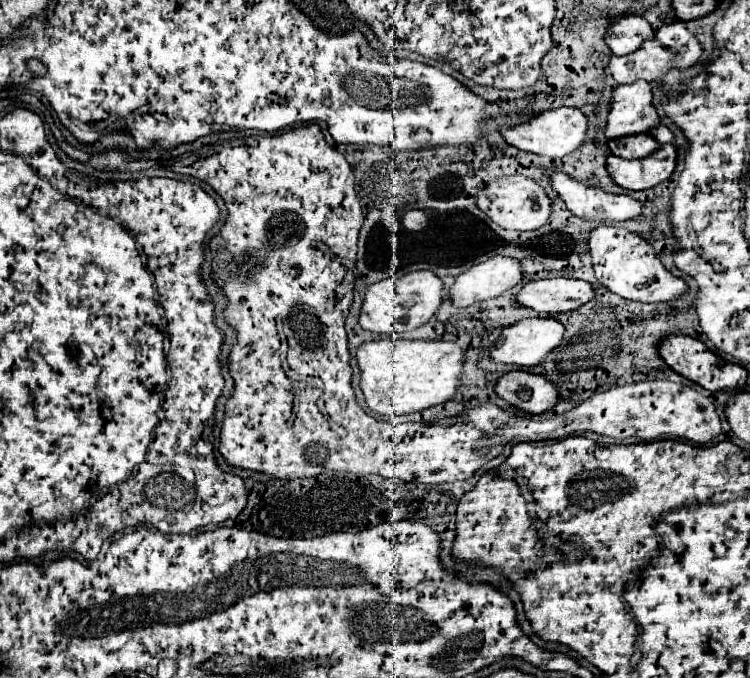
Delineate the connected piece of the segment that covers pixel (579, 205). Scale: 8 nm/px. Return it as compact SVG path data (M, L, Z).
M546 170L552 178L552 188L564 200L566 208L578 218L596 220L596 222L624 222L638 218L644 204L630 198L628 194L610 194L598 188L584 186L568 178L560 170Z

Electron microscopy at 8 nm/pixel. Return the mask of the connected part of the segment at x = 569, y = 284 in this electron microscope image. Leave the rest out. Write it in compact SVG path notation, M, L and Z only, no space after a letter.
M550 278L526 284L518 294L518 304L536 312L570 312L596 298L596 288L586 280Z

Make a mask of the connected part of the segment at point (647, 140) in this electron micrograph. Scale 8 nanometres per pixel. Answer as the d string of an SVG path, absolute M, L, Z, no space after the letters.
M632 134L632 136L614 138L608 142L608 146L614 156L626 158L626 160L638 160L656 152L660 144L650 134Z

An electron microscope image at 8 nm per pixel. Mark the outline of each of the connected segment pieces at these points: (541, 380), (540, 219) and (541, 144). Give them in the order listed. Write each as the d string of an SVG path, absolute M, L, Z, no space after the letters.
M526 370L504 374L496 384L496 392L508 404L532 416L552 410L560 400L560 392L554 382L550 382L546 376Z
M508 176L486 184L478 194L478 208L506 230L538 230L552 214L552 200L536 180L526 176Z
M556 108L550 112L544 112L540 116L534 116L532 120L520 124L520 126L512 126L512 128L500 128L500 134L504 136L504 140L520 150L532 152L532 154L540 154L540 156L548 156L552 160L562 158L570 152L574 152L576 148L580 148L580 144L586 138L586 130L588 130L588 118L584 116L582 110L578 108Z

